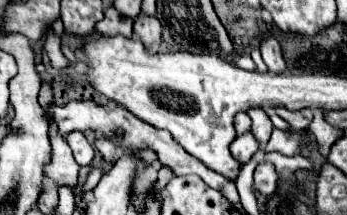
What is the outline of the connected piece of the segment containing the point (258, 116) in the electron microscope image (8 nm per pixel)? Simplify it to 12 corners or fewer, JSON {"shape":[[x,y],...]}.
{"shape":[[249,109],[251,133],[267,145],[273,123],[263,109]]}

